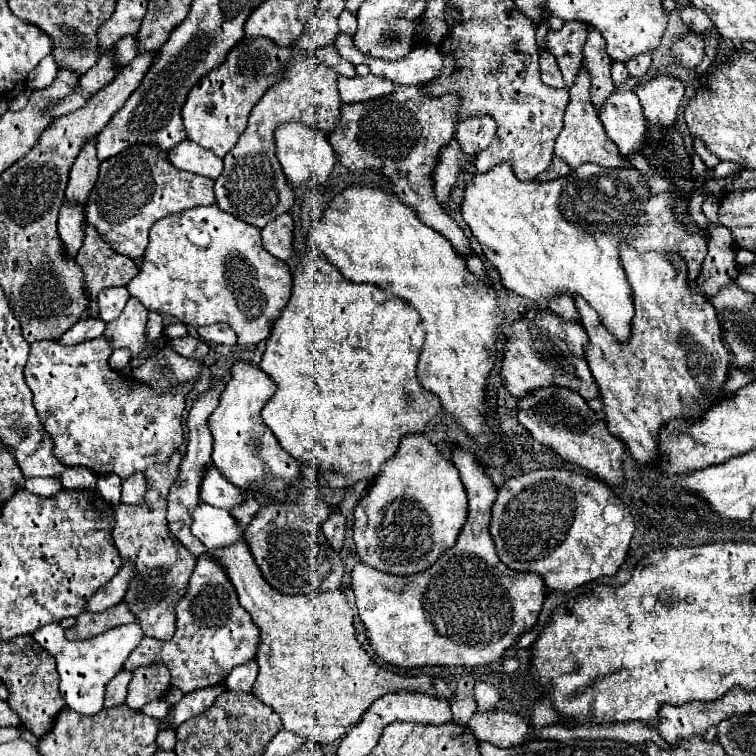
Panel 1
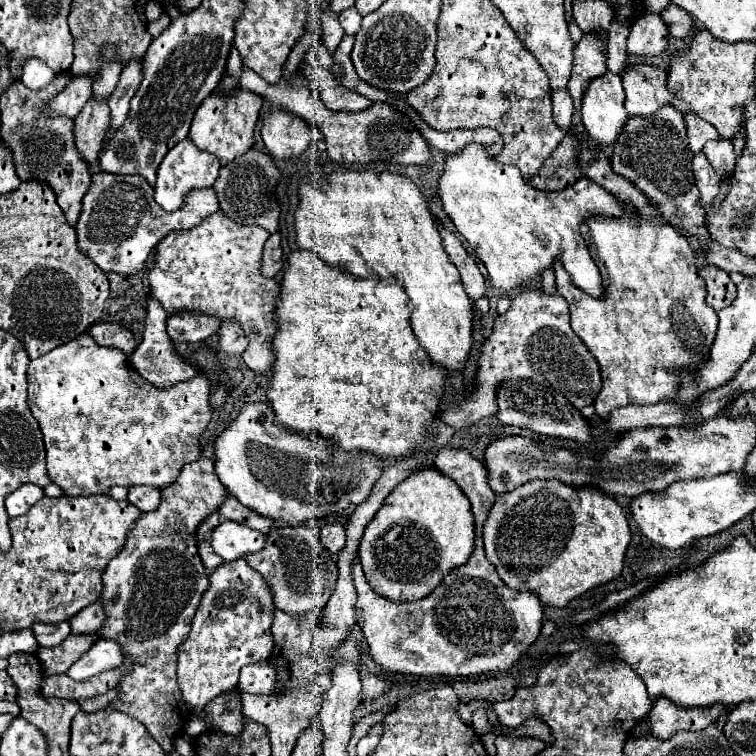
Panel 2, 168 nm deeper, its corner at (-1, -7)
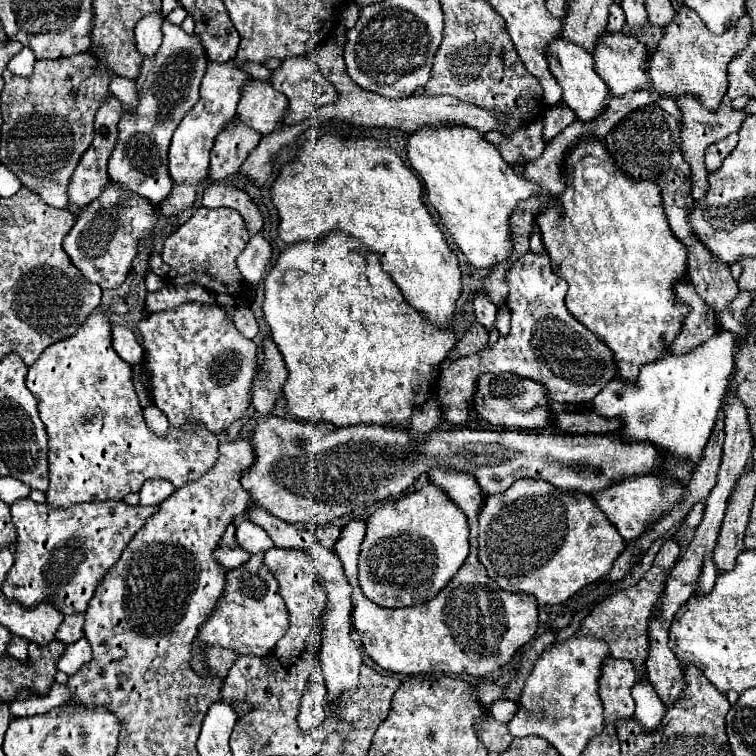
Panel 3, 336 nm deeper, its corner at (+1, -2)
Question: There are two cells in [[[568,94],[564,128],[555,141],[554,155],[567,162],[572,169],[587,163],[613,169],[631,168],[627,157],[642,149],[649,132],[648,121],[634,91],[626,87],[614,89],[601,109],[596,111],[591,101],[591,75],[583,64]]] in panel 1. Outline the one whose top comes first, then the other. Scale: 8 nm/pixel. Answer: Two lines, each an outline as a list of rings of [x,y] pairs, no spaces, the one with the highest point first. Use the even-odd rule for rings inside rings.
[[[585,65],[581,66],[575,82],[569,87],[569,103],[566,107],[564,128],[555,141],[554,155],[567,162],[572,169],[587,163],[597,164],[605,168],[626,169],[631,168],[627,157],[622,155],[617,146],[607,137],[603,124],[601,124],[593,101],[591,101],[591,75]]]
[[[614,89],[601,105],[598,116],[607,137],[622,155],[632,155],[646,143],[648,121],[633,90]]]

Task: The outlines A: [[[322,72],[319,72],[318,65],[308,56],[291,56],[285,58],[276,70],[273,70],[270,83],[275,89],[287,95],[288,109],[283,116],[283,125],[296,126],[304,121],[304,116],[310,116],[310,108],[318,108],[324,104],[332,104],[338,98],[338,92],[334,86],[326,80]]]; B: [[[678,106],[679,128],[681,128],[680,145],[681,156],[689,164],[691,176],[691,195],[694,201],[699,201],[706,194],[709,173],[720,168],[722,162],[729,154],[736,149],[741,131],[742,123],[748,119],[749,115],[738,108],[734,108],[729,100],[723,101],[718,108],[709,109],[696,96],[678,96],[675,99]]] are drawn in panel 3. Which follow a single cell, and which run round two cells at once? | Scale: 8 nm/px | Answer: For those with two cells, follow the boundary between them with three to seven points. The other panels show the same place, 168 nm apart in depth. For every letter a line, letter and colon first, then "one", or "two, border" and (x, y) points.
A: one
B: two, border (736, 133), (733, 132), (724, 138), (719, 138), (705, 150), (704, 166), (708, 173)

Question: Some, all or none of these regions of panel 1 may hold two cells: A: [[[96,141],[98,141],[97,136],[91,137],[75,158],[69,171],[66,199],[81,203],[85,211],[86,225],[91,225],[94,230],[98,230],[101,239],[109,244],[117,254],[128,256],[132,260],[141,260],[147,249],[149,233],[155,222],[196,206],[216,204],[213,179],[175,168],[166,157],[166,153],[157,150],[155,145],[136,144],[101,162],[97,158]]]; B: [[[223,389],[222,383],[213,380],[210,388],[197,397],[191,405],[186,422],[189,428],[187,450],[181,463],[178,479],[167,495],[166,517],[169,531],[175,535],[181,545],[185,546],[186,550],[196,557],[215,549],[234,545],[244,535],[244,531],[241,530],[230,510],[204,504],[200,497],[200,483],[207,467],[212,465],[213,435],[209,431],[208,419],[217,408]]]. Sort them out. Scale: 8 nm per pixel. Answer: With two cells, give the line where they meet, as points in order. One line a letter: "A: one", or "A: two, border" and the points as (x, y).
A: two, border (101, 162), (96, 179), (86, 197), (85, 206)
B: two, border (201, 502), (191, 512), (190, 531), (209, 551)

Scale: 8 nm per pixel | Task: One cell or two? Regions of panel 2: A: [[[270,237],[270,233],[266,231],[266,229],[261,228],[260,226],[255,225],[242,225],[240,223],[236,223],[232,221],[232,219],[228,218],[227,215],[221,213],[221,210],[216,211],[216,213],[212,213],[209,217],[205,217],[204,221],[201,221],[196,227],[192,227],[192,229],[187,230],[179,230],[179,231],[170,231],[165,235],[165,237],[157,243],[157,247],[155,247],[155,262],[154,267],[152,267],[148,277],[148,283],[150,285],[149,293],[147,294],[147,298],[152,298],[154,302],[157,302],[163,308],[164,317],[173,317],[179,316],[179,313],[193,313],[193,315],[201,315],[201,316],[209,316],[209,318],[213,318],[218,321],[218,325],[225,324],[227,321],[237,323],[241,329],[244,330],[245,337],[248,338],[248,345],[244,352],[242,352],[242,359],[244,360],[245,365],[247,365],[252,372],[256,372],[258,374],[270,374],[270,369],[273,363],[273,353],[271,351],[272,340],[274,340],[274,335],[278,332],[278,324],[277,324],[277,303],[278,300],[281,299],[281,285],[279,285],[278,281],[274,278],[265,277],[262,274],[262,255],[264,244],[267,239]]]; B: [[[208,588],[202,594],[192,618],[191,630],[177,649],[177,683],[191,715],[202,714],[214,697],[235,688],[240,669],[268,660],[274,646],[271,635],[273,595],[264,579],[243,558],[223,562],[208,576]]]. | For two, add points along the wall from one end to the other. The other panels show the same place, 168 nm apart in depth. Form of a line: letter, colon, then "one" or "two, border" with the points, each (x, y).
A: one
B: one

